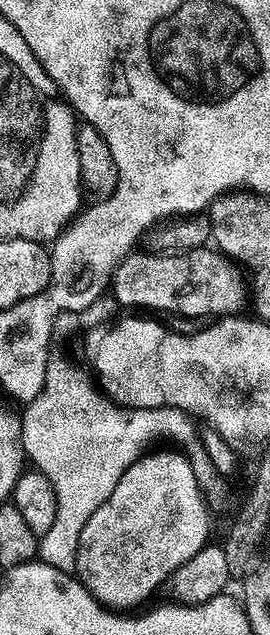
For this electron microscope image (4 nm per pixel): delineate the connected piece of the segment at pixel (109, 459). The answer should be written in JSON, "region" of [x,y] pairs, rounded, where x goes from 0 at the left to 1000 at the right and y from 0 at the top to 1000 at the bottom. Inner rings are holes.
{"region":[[[193,564],[167,581],[167,606],[122,633],[96,636],[78,647],[85,669],[85,715],[126,740],[152,743],[196,764],[211,776],[211,820],[181,831],[181,839],[144,844],[141,879],[196,896],[252,902],[278,899],[285,890],[289,852],[300,836],[344,805],[359,802],[415,776],[452,746],[493,732],[559,696],[596,685],[622,685],[674,704],[670,710],[707,724],[726,751],[796,757],[811,753],[759,702],[741,691],[741,674],[722,672],[726,661],[704,652],[652,641],[570,641],[567,644],[507,644],[504,641],[444,641],[437,635],[370,619],[370,614],[289,591],[233,565]]]}

